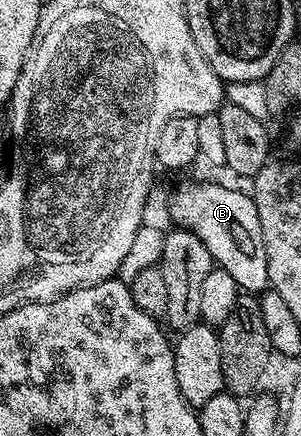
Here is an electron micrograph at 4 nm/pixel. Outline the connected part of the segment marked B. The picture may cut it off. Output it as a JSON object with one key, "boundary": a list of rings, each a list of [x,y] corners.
{"boundary":[[[190,183],[188,185],[182,186],[174,195],[170,203],[170,215],[175,220],[173,221],[179,228],[188,229],[192,234],[198,235],[199,239],[206,245],[206,249],[210,251],[213,262],[219,267],[226,271],[229,271],[230,275],[234,277],[234,281],[238,283],[240,289],[243,292],[258,295],[267,290],[269,286],[269,267],[266,264],[265,257],[265,243],[262,239],[262,227],[258,218],[258,209],[254,206],[254,201],[251,194],[247,192],[240,193],[236,189],[220,185],[218,183]]]}

